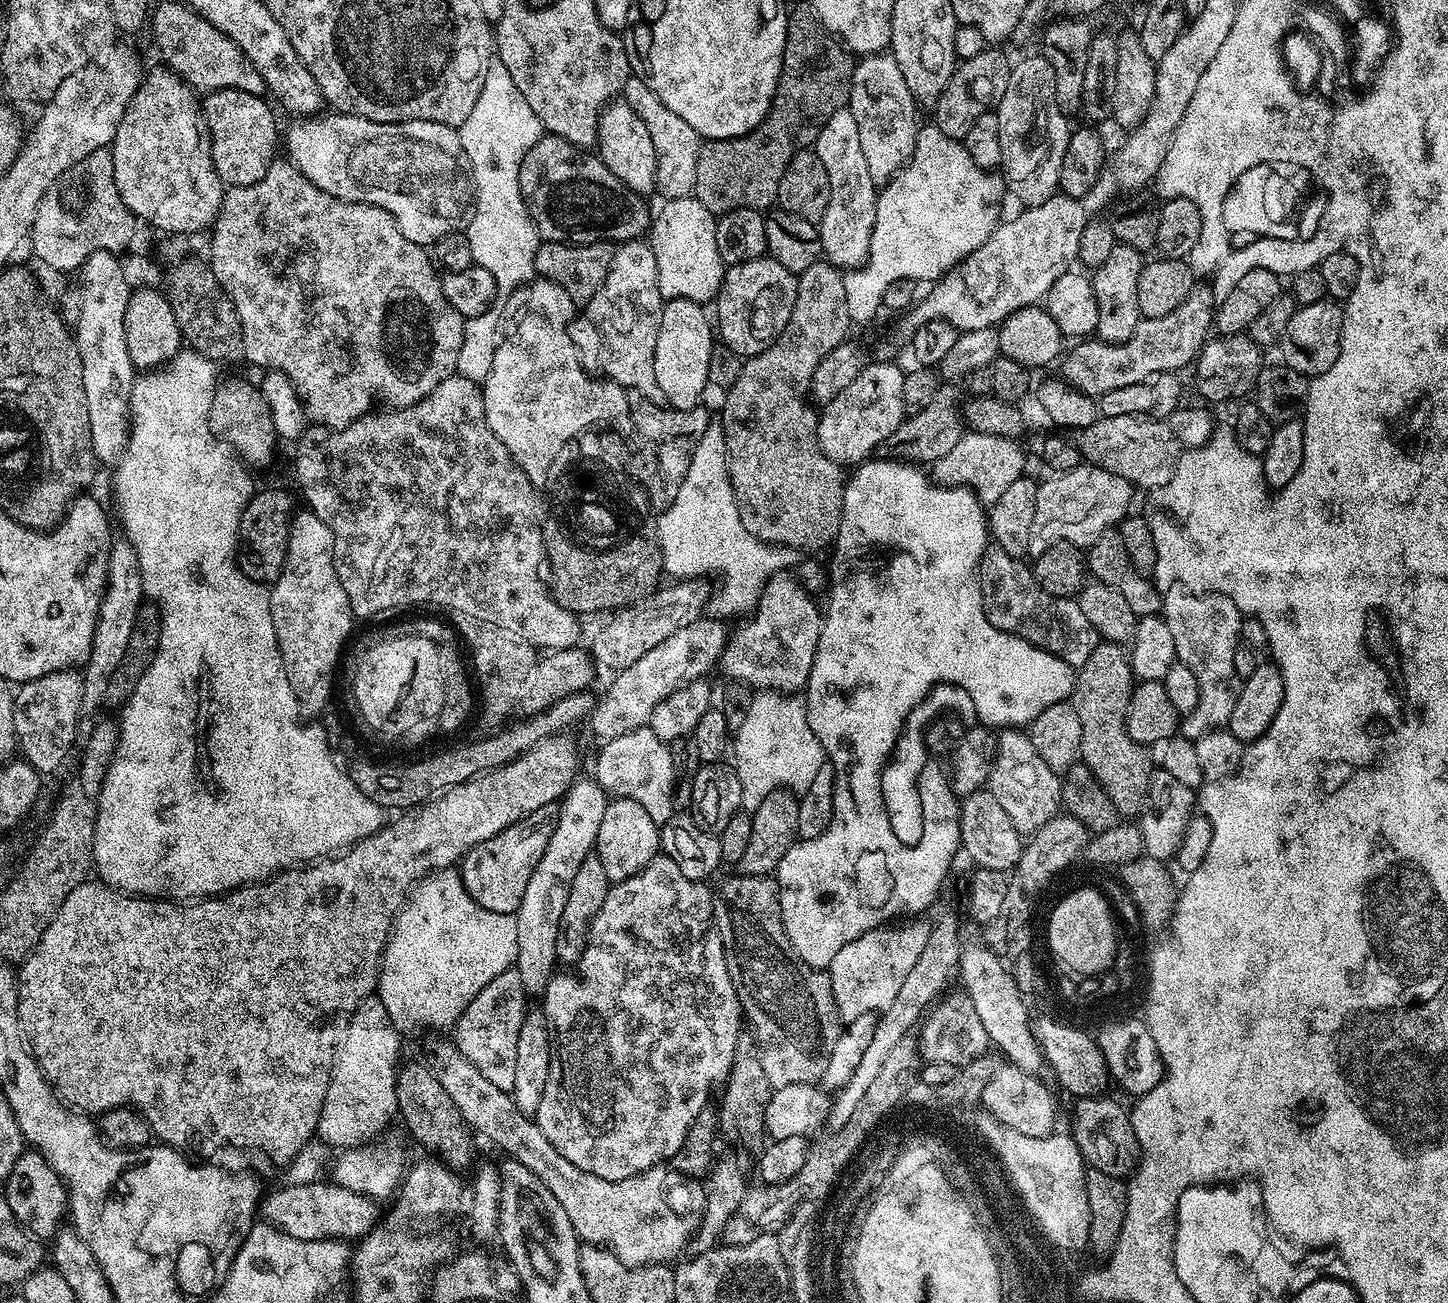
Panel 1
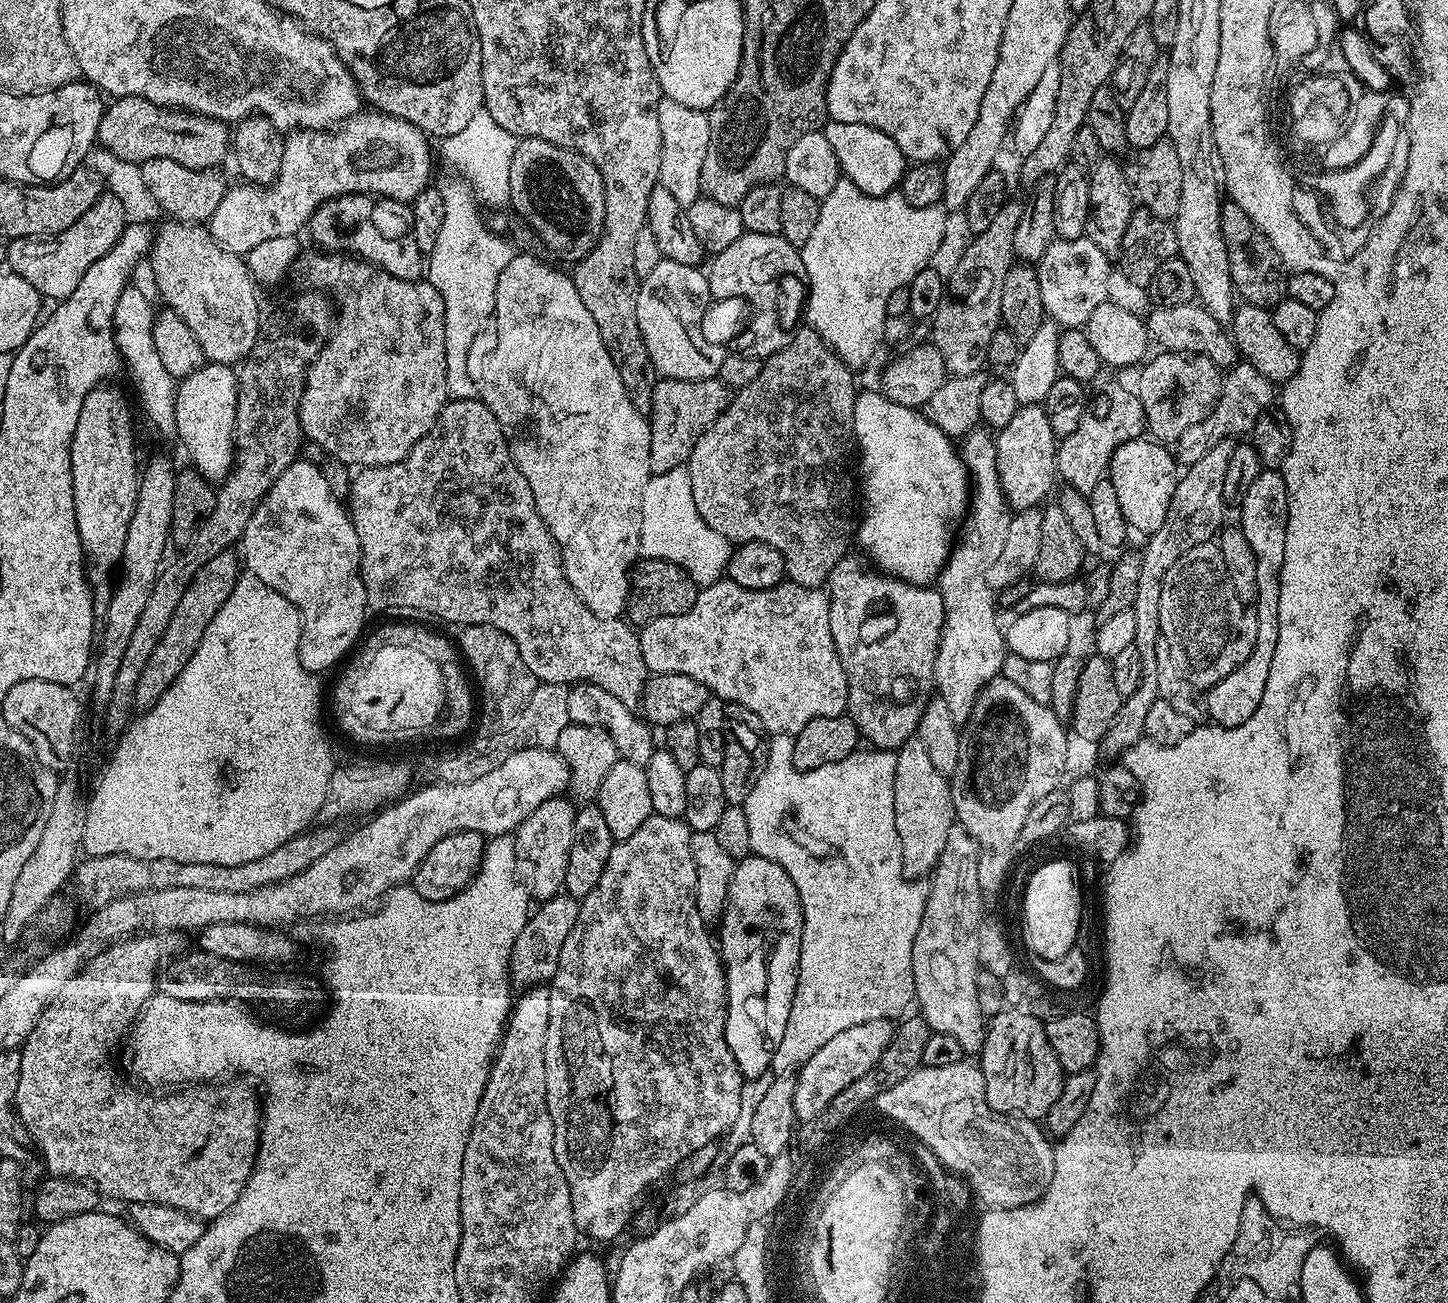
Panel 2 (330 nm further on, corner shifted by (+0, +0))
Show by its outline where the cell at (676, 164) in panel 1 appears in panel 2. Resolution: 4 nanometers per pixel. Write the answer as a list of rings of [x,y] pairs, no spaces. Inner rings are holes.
[[[662,98],[656,107],[658,110],[658,126],[662,130],[662,158],[660,159],[659,187],[670,190],[671,196],[688,209],[699,200],[702,193],[702,162],[706,162],[706,150],[710,146],[710,122],[707,111],[690,106],[682,106],[682,102]]]

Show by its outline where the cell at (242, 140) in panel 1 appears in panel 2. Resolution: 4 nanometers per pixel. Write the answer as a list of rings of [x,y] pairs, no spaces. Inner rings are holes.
[[[122,96],[104,109],[98,144],[101,149],[139,166],[150,159],[174,159],[186,167],[212,170],[217,167],[215,164],[223,162],[224,155],[229,155],[230,128],[219,120],[195,116],[193,112],[160,108],[154,102],[146,102],[146,98]]]

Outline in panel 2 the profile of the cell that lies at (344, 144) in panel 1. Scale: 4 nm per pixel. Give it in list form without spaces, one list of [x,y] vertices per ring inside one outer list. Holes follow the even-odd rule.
[[[376,112],[357,114],[344,121],[335,130],[314,132],[296,130],[284,141],[282,166],[276,181],[264,187],[240,182],[237,188],[229,187],[222,202],[206,223],[212,239],[227,252],[247,254],[254,246],[272,238],[296,236],[307,225],[308,219],[322,206],[325,200],[335,196],[349,196],[355,192],[370,196],[383,196],[390,200],[411,202],[423,188],[429,187],[432,176],[432,152],[428,149],[429,137],[410,122],[397,116],[385,116]]]

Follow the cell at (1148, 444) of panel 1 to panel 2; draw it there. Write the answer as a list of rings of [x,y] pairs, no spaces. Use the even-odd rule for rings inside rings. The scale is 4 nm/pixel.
[[[1237,362],[1223,373],[1222,383],[1220,385],[1220,397],[1216,400],[1216,405],[1212,407],[1212,412],[1198,426],[1190,426],[1178,438],[1174,445],[1174,455],[1181,465],[1187,466],[1198,462],[1198,458],[1203,458],[1206,450],[1210,446],[1218,446],[1218,442],[1240,438],[1243,434],[1251,433],[1254,422],[1262,413],[1269,411],[1273,407],[1272,396],[1274,400],[1274,386],[1254,366],[1246,362]]]

